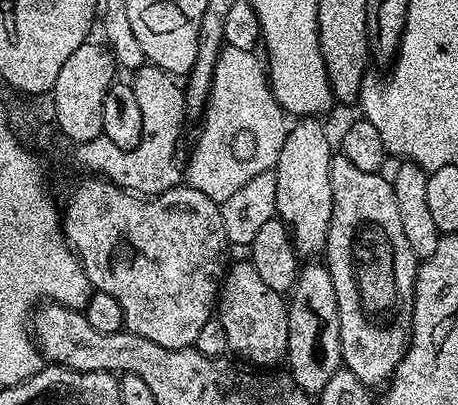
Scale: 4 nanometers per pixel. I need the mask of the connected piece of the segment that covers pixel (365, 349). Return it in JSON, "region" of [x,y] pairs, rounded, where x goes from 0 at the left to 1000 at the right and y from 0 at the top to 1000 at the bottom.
{"region":[[[727,380],[721,407],[721,467],[725,469],[725,533],[721,536],[721,565],[716,568],[716,605],[712,612],[712,657],[721,674],[721,694],[729,694],[729,726],[738,733],[738,793],[742,795],[742,840],[747,842],[747,872],[742,874],[749,904],[782,931],[795,953],[821,960],[821,953],[845,948],[862,926],[878,881],[891,867],[891,844],[900,840],[900,775],[904,773],[904,704],[908,701],[908,662],[913,642],[895,602],[886,595],[884,570],[878,565],[876,536],[869,528],[860,467],[854,449],[830,427],[790,427],[766,398],[755,398],[747,380]]]}

